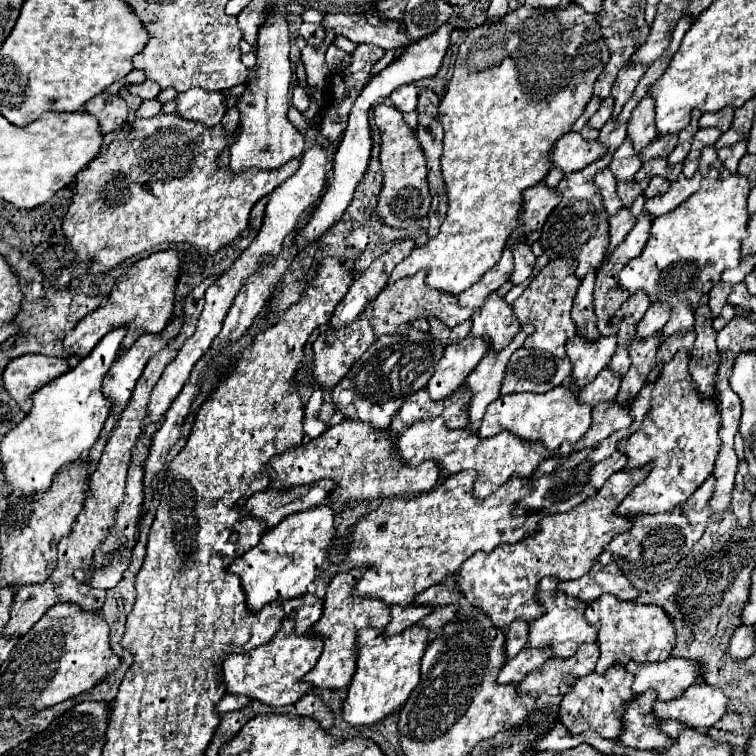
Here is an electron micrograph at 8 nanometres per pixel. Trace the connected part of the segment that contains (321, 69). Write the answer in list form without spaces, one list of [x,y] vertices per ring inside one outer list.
[[[327,30],[327,36],[322,42],[322,48],[316,50],[314,46],[304,46],[300,50],[300,62],[304,64],[304,70],[306,70],[306,80],[310,84],[310,88],[318,88],[318,92],[322,92],[328,84],[328,78],[330,78],[330,70],[326,68],[325,53],[328,48],[334,42],[336,34],[332,30]]]

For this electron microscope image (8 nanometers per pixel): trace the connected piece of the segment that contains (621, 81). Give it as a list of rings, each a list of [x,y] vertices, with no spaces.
[[[628,66],[628,68],[624,68],[624,70],[618,74],[618,78],[616,78],[614,86],[612,86],[612,92],[610,92],[610,96],[614,98],[612,120],[618,118],[618,112],[624,108],[624,104],[626,104],[628,98],[632,96],[632,92],[634,92],[634,88],[636,88],[636,84],[638,84],[638,80],[640,80],[640,76],[644,74],[646,68],[648,68],[648,66]]]

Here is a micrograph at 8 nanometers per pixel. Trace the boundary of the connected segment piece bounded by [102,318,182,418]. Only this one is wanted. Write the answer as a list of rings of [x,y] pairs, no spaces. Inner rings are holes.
[[[182,318],[176,320],[176,332],[172,326],[166,326],[162,332],[158,334],[142,334],[128,352],[124,352],[110,368],[110,372],[106,374],[104,380],[104,396],[112,402],[110,406],[110,414],[114,418],[120,418],[122,410],[126,408],[132,390],[146,366],[146,362],[158,354],[164,346],[172,344],[172,338],[180,332],[182,326]]]

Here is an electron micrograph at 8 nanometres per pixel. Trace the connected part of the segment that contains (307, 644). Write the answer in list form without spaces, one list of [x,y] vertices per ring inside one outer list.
[[[284,618],[280,630],[268,644],[262,644],[246,654],[228,656],[222,664],[226,692],[242,694],[252,700],[258,700],[268,706],[288,706],[294,704],[306,690],[308,684],[302,682],[302,676],[314,668],[322,654],[322,638],[320,636],[296,636],[294,622]]]

